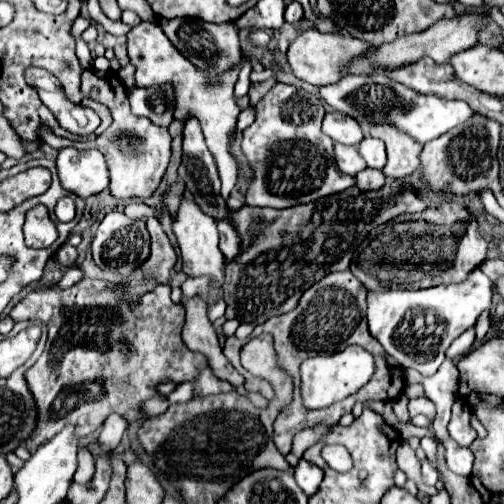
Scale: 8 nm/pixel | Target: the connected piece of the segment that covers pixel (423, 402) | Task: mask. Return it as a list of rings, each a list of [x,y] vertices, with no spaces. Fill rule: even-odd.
[[[413,398],[413,400],[409,400],[409,414],[411,414],[411,418],[417,414],[427,414],[427,416],[435,418],[435,404],[429,398]]]

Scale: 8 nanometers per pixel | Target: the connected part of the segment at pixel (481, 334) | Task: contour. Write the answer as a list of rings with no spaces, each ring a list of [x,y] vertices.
[[[485,311],[483,312],[483,314],[481,314],[481,316],[479,316],[475,324],[475,332],[476,332],[475,340],[477,342],[483,341],[484,337],[486,336],[490,328],[490,325],[491,325],[490,313],[489,311]]]

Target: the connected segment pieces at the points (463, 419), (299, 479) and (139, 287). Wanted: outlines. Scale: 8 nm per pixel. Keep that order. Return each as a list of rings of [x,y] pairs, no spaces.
[[[457,400],[453,404],[453,416],[451,416],[451,422],[449,422],[449,434],[459,446],[471,446],[473,440],[477,438],[477,432],[471,428],[469,418],[471,418],[471,408],[463,400]]]
[[[299,460],[299,464],[297,464],[295,470],[293,470],[293,476],[295,476],[295,482],[299,484],[299,488],[301,488],[307,496],[315,494],[315,492],[319,490],[321,480],[323,480],[323,472],[321,472],[315,464],[311,464],[311,462],[307,462],[307,460]]]
[[[147,218],[147,230],[151,234],[151,260],[147,260],[143,268],[137,268],[129,276],[129,284],[121,284],[121,288],[129,294],[131,302],[135,302],[143,292],[151,292],[151,288],[167,282],[169,272],[177,262],[177,254],[167,234],[163,232],[159,218]]]

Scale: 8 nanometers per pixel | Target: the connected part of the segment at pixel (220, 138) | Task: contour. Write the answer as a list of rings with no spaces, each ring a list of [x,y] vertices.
[[[141,22],[139,26],[135,26],[127,34],[127,50],[129,50],[131,64],[135,64],[135,68],[137,68],[137,72],[135,72],[137,86],[151,86],[151,84],[165,84],[165,82],[175,84],[175,92],[177,92],[175,118],[181,122],[185,122],[189,118],[199,120],[205,140],[207,140],[207,148],[213,154],[217,168],[219,168],[219,176],[223,182],[221,194],[223,194],[223,198],[227,198],[237,180],[237,166],[235,166],[235,160],[229,156],[229,140],[235,132],[235,122],[239,116],[239,108],[233,100],[233,86],[239,78],[243,64],[237,62],[235,66],[231,66],[229,70],[225,70],[219,76],[207,76],[201,68],[197,68],[179,50],[173,48],[173,44],[163,34],[163,30],[159,28],[157,22]]]

